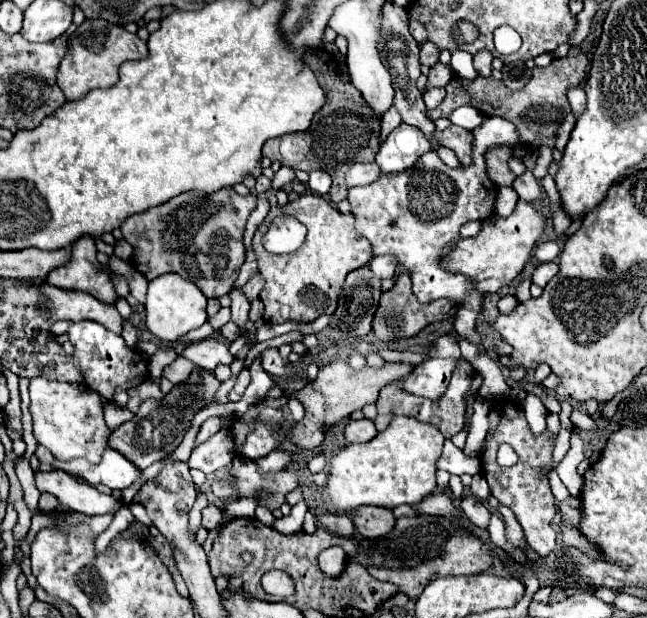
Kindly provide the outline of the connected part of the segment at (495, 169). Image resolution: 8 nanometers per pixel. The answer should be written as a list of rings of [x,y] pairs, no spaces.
[[[504,145],[502,147],[492,147],[492,149],[486,151],[486,173],[488,173],[490,181],[500,185],[500,187],[502,185],[510,187],[514,177],[516,177],[508,167],[510,155],[512,155],[510,147],[504,147]]]

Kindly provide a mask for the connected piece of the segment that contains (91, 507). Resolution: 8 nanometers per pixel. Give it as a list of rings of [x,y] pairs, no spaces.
[[[38,471],[34,473],[34,481],[40,493],[50,493],[62,503],[62,507],[70,507],[86,515],[114,515],[120,507],[126,505],[122,499],[104,495],[96,487],[80,483],[62,471]]]

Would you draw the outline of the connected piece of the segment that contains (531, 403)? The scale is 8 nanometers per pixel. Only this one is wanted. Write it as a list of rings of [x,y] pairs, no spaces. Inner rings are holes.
[[[528,393],[528,397],[522,401],[522,409],[524,409],[524,415],[530,425],[532,435],[536,435],[536,437],[542,435],[546,429],[546,415],[548,415],[542,401],[534,393]]]

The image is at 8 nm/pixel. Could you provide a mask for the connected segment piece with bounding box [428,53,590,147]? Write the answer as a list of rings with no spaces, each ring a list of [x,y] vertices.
[[[584,53],[554,59],[548,67],[534,67],[532,79],[520,91],[508,89],[502,81],[498,81],[494,77],[476,77],[474,81],[464,81],[460,77],[458,79],[454,77],[446,85],[446,91],[448,91],[446,99],[436,109],[428,111],[428,117],[432,121],[436,121],[438,117],[450,117],[450,113],[460,105],[472,105],[478,111],[482,111],[486,117],[498,115],[498,117],[512,121],[520,133],[520,145],[524,145],[524,147],[532,147],[532,145],[554,147],[556,129],[560,127],[562,119],[570,113],[566,93],[568,93],[568,89],[578,87],[578,83],[584,83],[588,79],[588,67],[590,67],[590,61]]]

